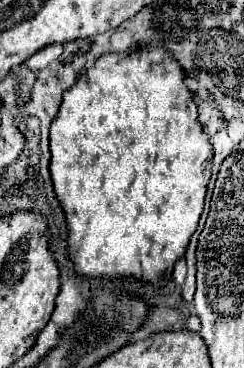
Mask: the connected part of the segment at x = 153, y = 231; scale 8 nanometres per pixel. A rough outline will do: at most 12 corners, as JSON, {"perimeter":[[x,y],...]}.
{"perimeter":[[163,46],[63,94],[49,172],[83,278],[163,288],[209,136]]}

